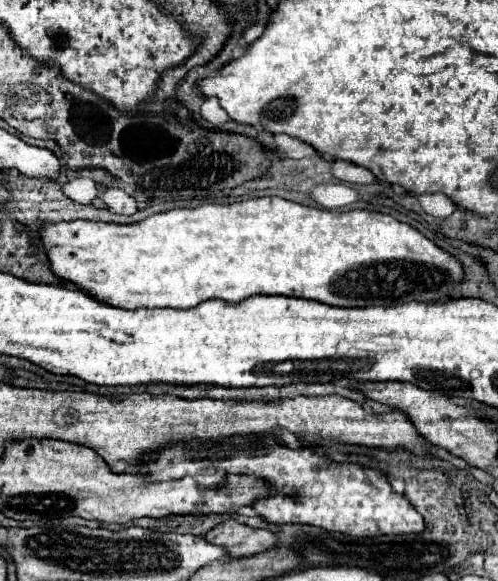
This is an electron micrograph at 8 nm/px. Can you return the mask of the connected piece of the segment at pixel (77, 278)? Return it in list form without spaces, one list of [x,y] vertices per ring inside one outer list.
[[[253,198],[237,204],[203,204],[197,208],[175,208],[163,214],[153,214],[141,222],[135,224],[107,224],[107,222],[89,222],[89,220],[73,220],[73,222],[57,222],[57,224],[43,224],[39,228],[39,240],[43,242],[45,254],[49,258],[49,266],[53,274],[61,280],[71,282],[79,290],[87,292],[91,298],[123,308],[123,310],[135,310],[139,306],[167,306],[167,308],[191,308],[197,306],[203,300],[219,298],[225,302],[241,302],[249,296],[267,294],[267,296],[295,296],[295,298],[307,298],[317,300],[331,306],[377,306],[377,304],[395,304],[395,302],[441,302],[449,298],[449,292],[463,280],[463,266],[457,258],[435,246],[431,240],[427,240],[421,232],[411,228],[409,224],[397,222],[393,216],[379,214],[379,212],[367,212],[367,210],[349,210],[349,212],[329,212],[319,208],[301,206],[283,198]]]

